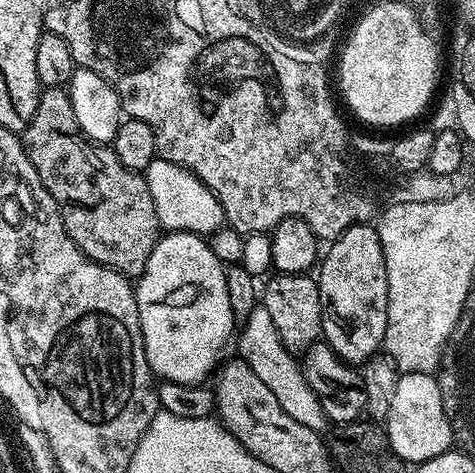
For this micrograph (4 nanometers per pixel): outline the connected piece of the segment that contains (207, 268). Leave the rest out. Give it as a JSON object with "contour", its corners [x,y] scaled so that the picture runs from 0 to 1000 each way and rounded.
{"contour":[[[358,490],[335,501],[320,524],[320,541],[312,541],[299,586],[286,596],[295,693],[318,793],[398,816],[436,805],[442,780],[446,791],[469,755],[467,738],[482,723],[486,729],[497,698],[497,679],[480,634],[472,556],[451,539],[440,510],[432,501],[415,503],[413,497],[408,490]]]}

